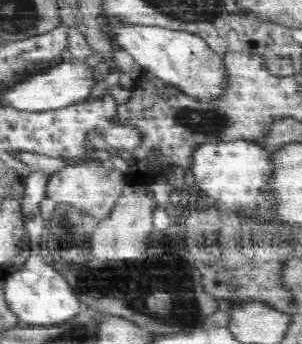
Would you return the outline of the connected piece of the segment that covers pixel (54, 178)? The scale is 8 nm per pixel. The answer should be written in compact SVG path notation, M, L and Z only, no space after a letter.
M83 157L73 160L66 160L62 168L58 168L54 173L50 173L46 182L46 197L56 202L69 202L75 206L78 211L86 216L92 216L98 220L98 224L105 222L117 206L118 199L122 196L125 182L125 175L120 171L111 168L105 168L99 160L90 160L83 162Z

